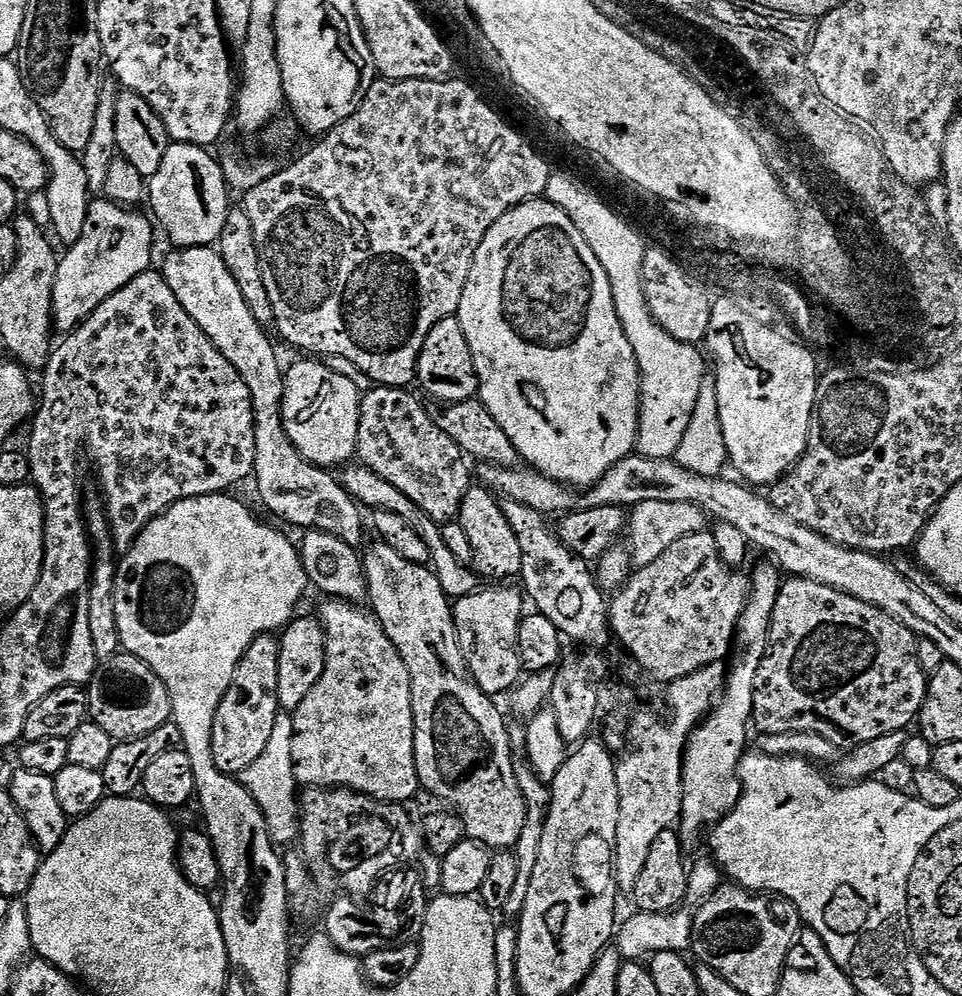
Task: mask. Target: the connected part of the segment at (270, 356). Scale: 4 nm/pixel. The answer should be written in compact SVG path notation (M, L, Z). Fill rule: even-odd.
M209 246L206 248L182 248L173 251L173 256L165 262L164 268L162 267L162 275L170 286L170 290L174 290L174 298L178 298L178 302L182 302L182 306L186 310L186 314L190 314L190 318L194 318L194 322L198 322L198 326L202 326L202 330L206 334L206 338L210 338L210 342L214 342L214 346L218 346L218 350L225 358L234 366L234 370L238 370L238 374L246 382L246 386L250 390L250 398L252 399L252 408L256 412L254 414L254 442L256 443L256 449L254 450L254 481L256 480L256 488L260 491L260 500L277 516L280 520L285 520L288 524L293 524L296 528L302 528L301 530L316 529L318 531L324 531L330 533L330 535L336 535L337 538L346 541L350 545L359 545L359 540L364 536L364 520L360 517L362 508L357 501L353 500L344 487L340 485L339 479L331 471L325 470L310 463L308 460L303 460L298 454L298 450L290 442L290 438L286 434L286 426L284 425L284 419L280 416L282 414L282 402L284 401L284 377L286 375L285 369L280 369L280 360L276 357L276 348L272 345L272 340L267 336L265 325L262 325L256 321L254 314L250 312L250 306L246 304L246 298L242 296L242 290L238 290L238 282L234 282L234 274L230 274L230 270L226 270L226 262L222 262L219 251L215 247Z

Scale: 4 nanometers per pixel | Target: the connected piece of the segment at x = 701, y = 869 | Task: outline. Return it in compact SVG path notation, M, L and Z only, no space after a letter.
M707 859L691 865L688 874L688 893L683 906L677 908L675 912L641 912L636 910L633 911L632 920L626 921L625 924L623 921L619 925L614 937L614 947L619 952L621 961L640 962L645 958L651 958L656 952L687 953L693 947L693 910L702 907L722 887L722 869L720 865L716 863L715 859Z

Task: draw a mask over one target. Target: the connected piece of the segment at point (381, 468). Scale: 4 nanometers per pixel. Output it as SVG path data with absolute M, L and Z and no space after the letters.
M372 386L369 389L369 392L363 393L360 402L358 442L356 443L356 456L359 463L374 470L374 474L386 478L386 482L398 486L398 490L402 490L402 494L406 494L410 502L415 502L416 505L422 506L422 510L426 510L426 514L435 524L443 526L453 523L460 515L460 507L468 489L474 484L474 468L471 468L473 465L469 457L465 456L464 451L447 434L442 434L438 426L434 426L427 407L423 403L420 405L411 396L411 391L383 386Z

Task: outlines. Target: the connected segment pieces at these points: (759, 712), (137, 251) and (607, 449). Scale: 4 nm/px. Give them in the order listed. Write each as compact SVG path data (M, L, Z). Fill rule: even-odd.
M788 578L780 585L780 593L778 594L778 602L774 602L774 614L772 615L772 625L770 626L770 634L768 635L768 649L766 654L762 658L760 663L760 669L756 675L756 689L754 690L754 702L752 703L752 723L755 731L760 731L760 734L764 736L773 736L774 734L794 734L795 732L809 732L812 736L821 736L826 738L830 742L834 742L834 746L843 750L855 750L859 744L865 744L866 742L874 742L878 738L882 738L886 734L894 734L895 732L903 732L909 726L908 723L915 721L920 714L920 708L924 705L924 699L926 698L926 690L928 689L928 677L929 673L924 671L924 667L920 665L920 659L918 658L918 650L916 649L918 643L918 637L910 631L906 626L902 626L902 622L898 622L890 614L883 612L878 606L872 606L870 602L862 602L858 598L854 598L850 594L846 594L842 590L836 590L830 586L823 584L822 582L816 582L814 580L801 580L799 578Z
M96 198L88 205L86 230L82 238L59 257L60 265L54 282L52 322L55 331L67 334L83 325L89 314L110 294L122 290L138 274L149 271L152 264L152 228L154 224L140 210L115 204L107 198Z
M537 198L528 200L512 208L482 238L482 246L478 246L478 254L474 254L474 266L470 270L470 278L466 282L466 290L462 290L462 302L458 319L462 326L462 334L466 334L466 342L470 342L470 354L474 358L476 376L480 379L478 398L494 414L494 422L506 430L510 442L518 450L521 461L527 462L536 471L557 480L559 484L567 484L573 490L587 490L597 484L622 458L633 455L636 438L640 434L640 367L634 354L634 346L626 338L622 330L622 322L618 318L618 310L614 306L614 294L610 290L610 278L606 278L606 270L602 270L602 262L594 258L594 250L590 242L570 222L563 210L551 204L549 200Z

